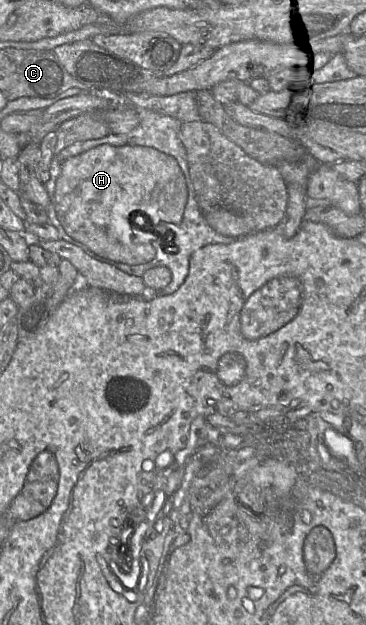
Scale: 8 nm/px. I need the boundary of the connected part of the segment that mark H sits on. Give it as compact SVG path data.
M105 144L67 159L56 181L47 213L49 223L58 230L61 239L130 275L142 277L152 267L168 267L172 274L170 283L162 290L146 286L142 294L136 296L145 300L175 292L186 279L190 257L196 250L208 244L229 244L239 239L212 229L199 208L192 181L188 184L186 174L182 174L175 159L170 155L164 157L157 149L146 146Z

